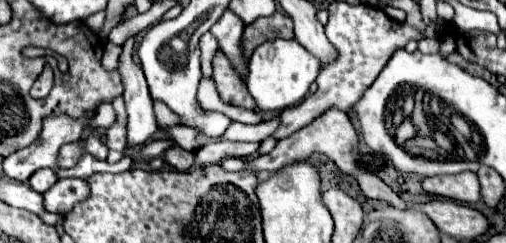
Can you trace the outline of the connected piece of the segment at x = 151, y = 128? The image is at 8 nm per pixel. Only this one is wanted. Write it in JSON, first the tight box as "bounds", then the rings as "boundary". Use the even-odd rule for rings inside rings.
{"bounds":[118,36,158,148],"boundary":[[[134,36],[124,42],[124,52],[118,66],[118,72],[122,72],[122,80],[124,80],[122,96],[128,114],[128,122],[126,122],[128,148],[148,144],[158,130],[148,84],[142,68],[132,62],[132,48],[134,48]]]}

